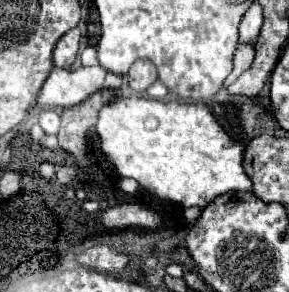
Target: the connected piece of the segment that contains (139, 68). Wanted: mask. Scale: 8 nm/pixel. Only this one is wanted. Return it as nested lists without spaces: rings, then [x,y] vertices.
[[[136,60],[130,66],[128,72],[128,84],[130,88],[134,88],[136,92],[144,92],[150,84],[154,84],[158,80],[158,72],[156,66],[150,60]]]

